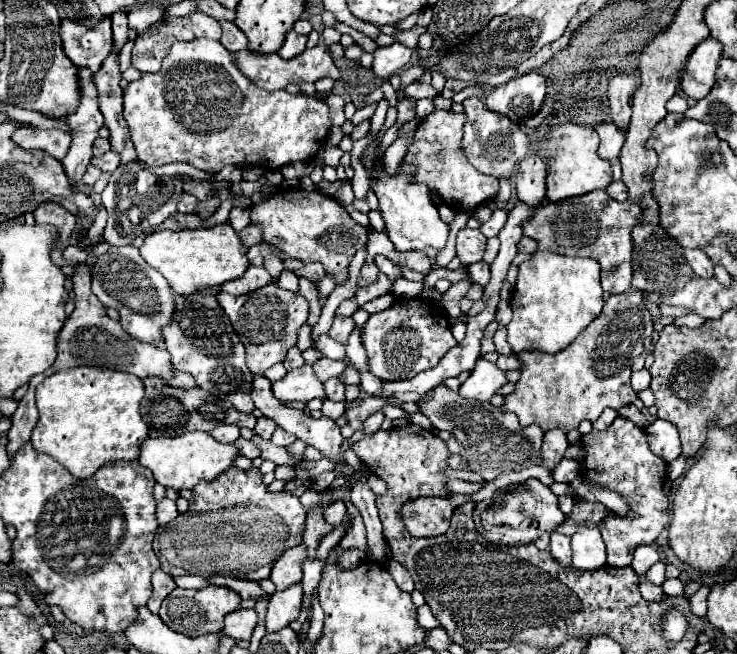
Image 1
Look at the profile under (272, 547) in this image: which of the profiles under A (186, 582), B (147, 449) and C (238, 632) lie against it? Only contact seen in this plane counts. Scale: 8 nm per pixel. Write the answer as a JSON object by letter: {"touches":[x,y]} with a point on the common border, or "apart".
{"A":{"touches":[191,574]},"B":{"touches":[212,480]},"C":"apart"}

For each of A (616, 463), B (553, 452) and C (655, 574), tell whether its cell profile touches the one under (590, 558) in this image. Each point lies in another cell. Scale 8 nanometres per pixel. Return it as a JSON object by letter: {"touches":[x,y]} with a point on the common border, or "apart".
{"A":{"touches":[604,544]},"B":"apart","C":"apart"}

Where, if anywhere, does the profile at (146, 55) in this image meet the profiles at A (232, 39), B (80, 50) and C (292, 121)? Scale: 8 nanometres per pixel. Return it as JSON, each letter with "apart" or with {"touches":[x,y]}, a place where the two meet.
{"A":{"touches":[221,30]},"B":"apart","C":{"touches":[173,45]}}

